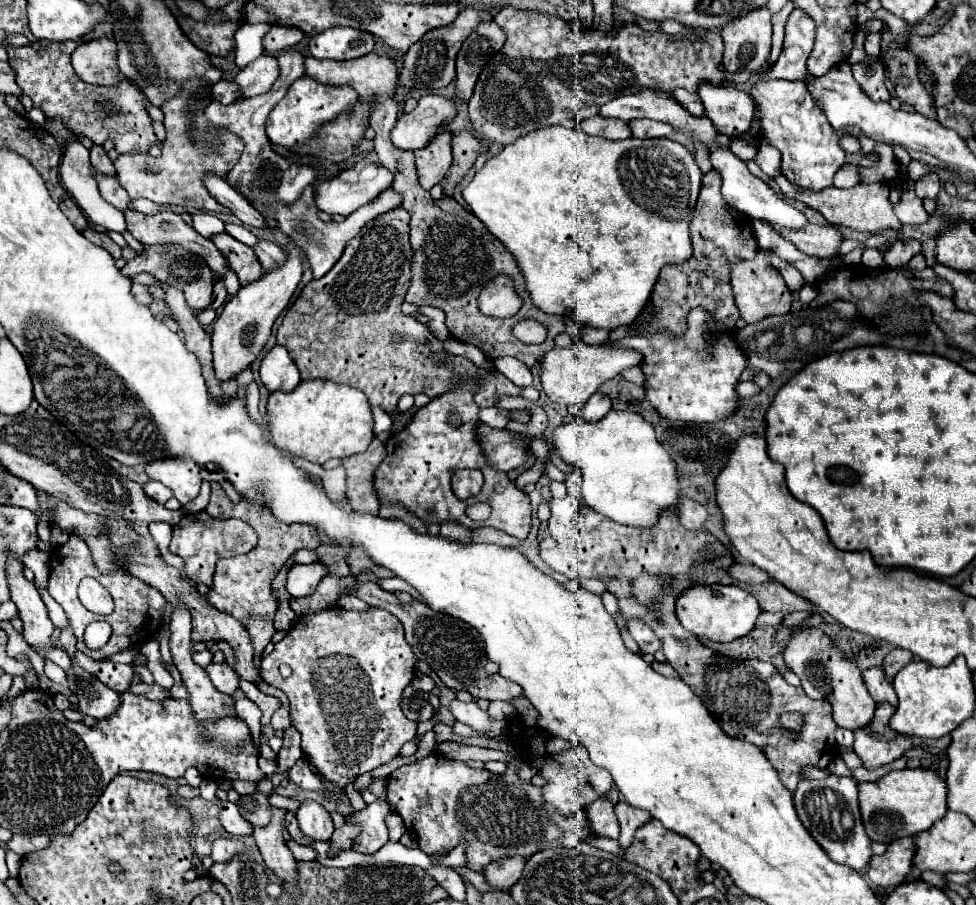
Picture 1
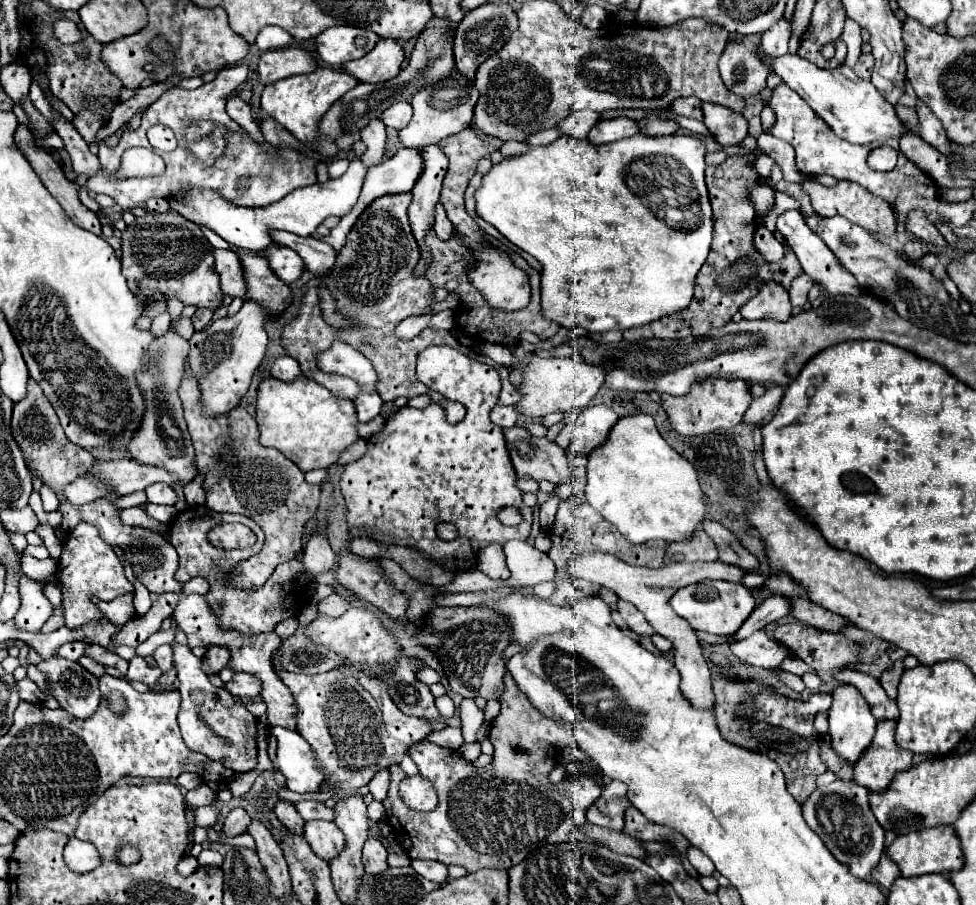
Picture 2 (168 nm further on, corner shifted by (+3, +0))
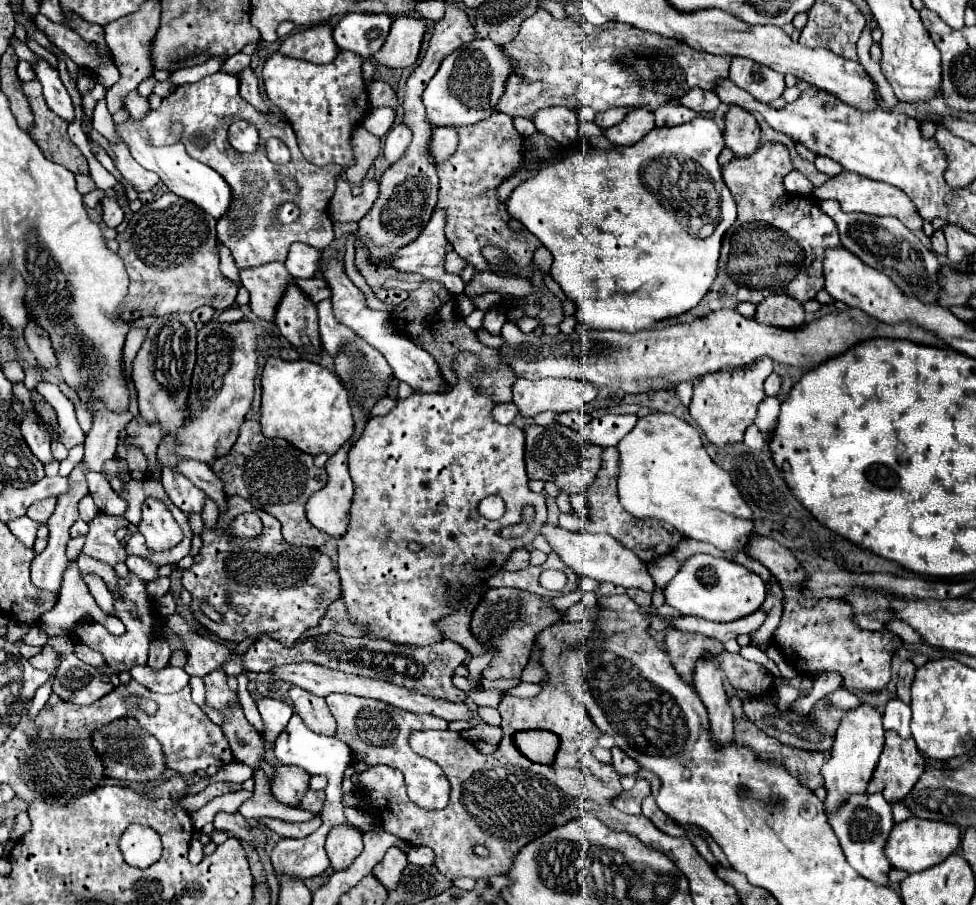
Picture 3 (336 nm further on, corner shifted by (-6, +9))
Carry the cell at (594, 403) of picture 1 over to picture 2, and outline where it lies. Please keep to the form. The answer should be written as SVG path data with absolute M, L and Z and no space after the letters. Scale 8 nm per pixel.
M605 405L585 407L581 411L581 415L577 417L575 435L573 435L573 441L567 451L575 453L575 455L587 455L587 451L591 451L591 447L597 447L599 443L603 443L603 439L607 437L607 431L611 429L611 423L615 423L615 419L619 419L619 415Z

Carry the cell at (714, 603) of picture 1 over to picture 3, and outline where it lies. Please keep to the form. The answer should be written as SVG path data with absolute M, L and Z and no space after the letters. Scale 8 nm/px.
M710 554L690 556L678 570L678 574L664 588L666 604L676 608L680 614L700 616L712 622L732 622L756 612L766 598L766 584L760 576L746 570L744 566Z

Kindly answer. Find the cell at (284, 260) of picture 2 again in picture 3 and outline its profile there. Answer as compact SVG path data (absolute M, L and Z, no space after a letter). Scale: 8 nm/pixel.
M292 244L286 260L286 268L294 278L314 278L320 272L322 252L308 244Z

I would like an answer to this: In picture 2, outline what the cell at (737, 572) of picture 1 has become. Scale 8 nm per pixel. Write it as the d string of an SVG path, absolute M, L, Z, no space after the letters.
M583 553L583 555L575 555L569 563L569 573L571 577L581 577L593 583L599 583L611 591L617 593L619 599L633 603L649 621L649 625L663 635L665 639L669 639L673 643L673 655L675 655L675 667L681 673L681 691L683 695L691 701L691 705L695 705L697 709L713 709L713 691L711 691L711 671L707 667L707 659L703 657L703 649L701 643L693 631L693 627L677 617L669 605L671 595L691 583L699 583L703 579L721 579L721 581L729 581L729 583L743 583L743 577L747 575L745 569L735 567L735 565L727 565L727 563L671 563L659 569L653 567L633 567L609 553Z

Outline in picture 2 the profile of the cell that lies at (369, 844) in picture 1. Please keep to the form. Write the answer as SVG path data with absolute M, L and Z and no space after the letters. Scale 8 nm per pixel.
M367 839L363 845L363 867L371 875L387 869L387 849L377 839Z

